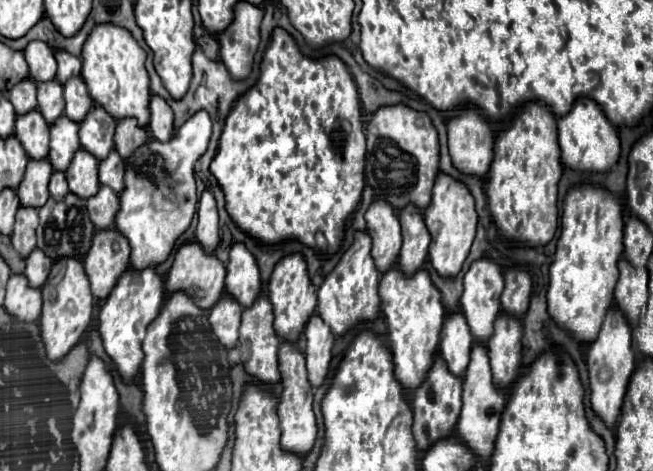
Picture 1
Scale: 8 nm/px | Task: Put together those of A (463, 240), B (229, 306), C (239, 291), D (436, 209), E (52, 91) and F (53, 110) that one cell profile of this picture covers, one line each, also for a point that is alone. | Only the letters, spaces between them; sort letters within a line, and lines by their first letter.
A D
B
C
E F

